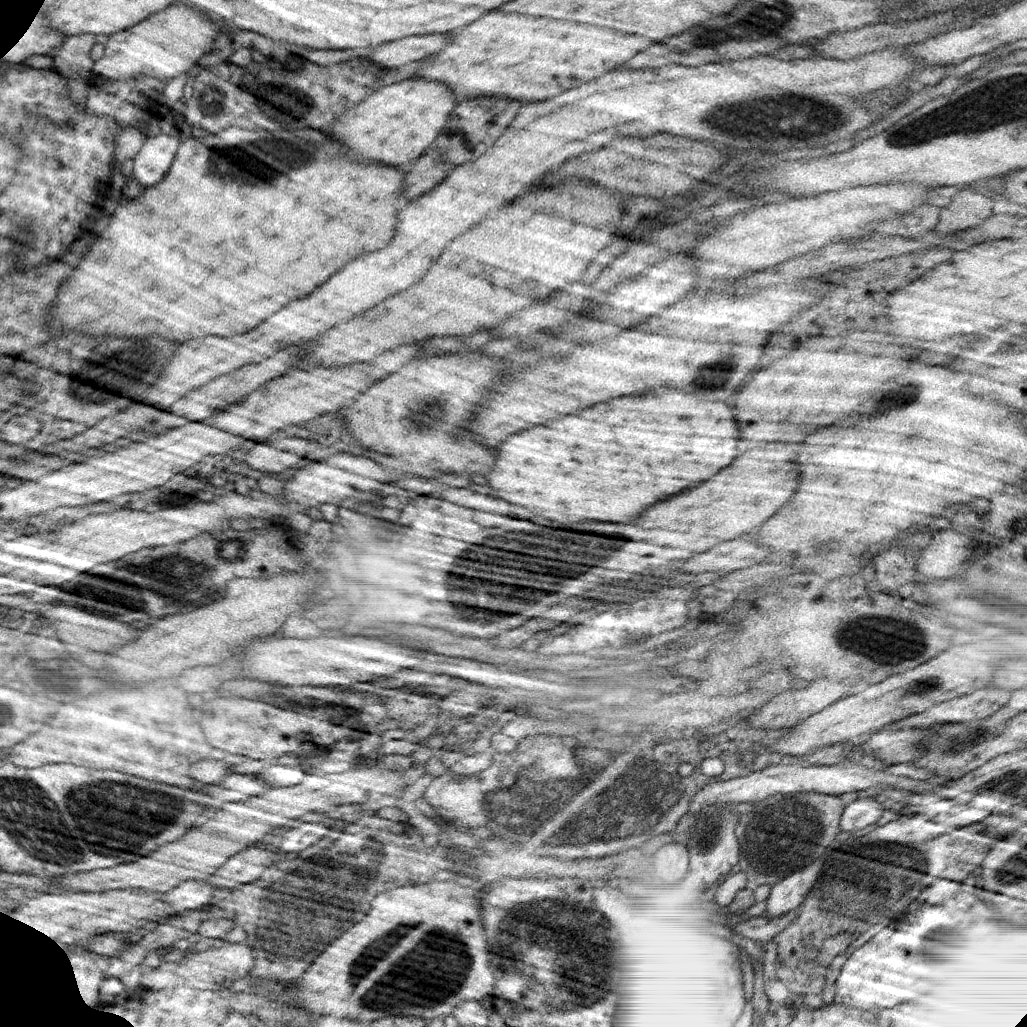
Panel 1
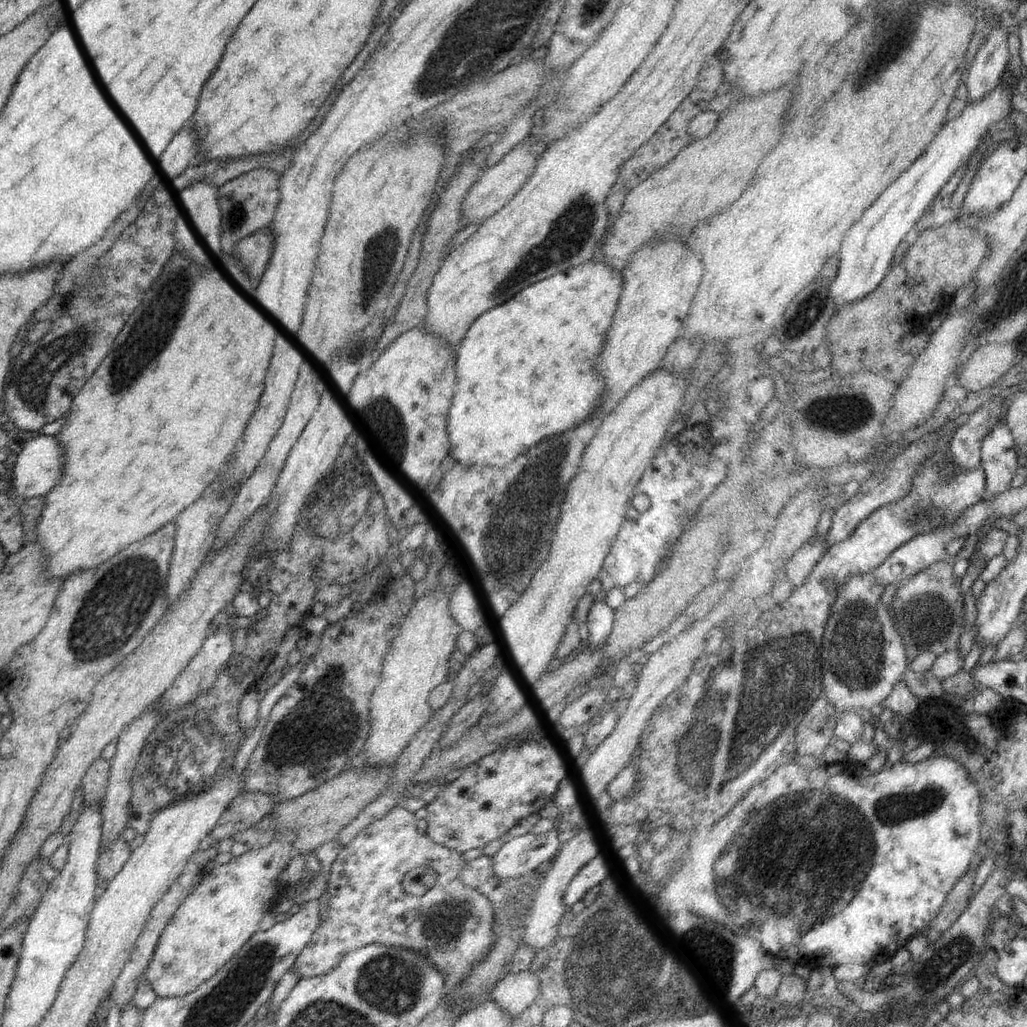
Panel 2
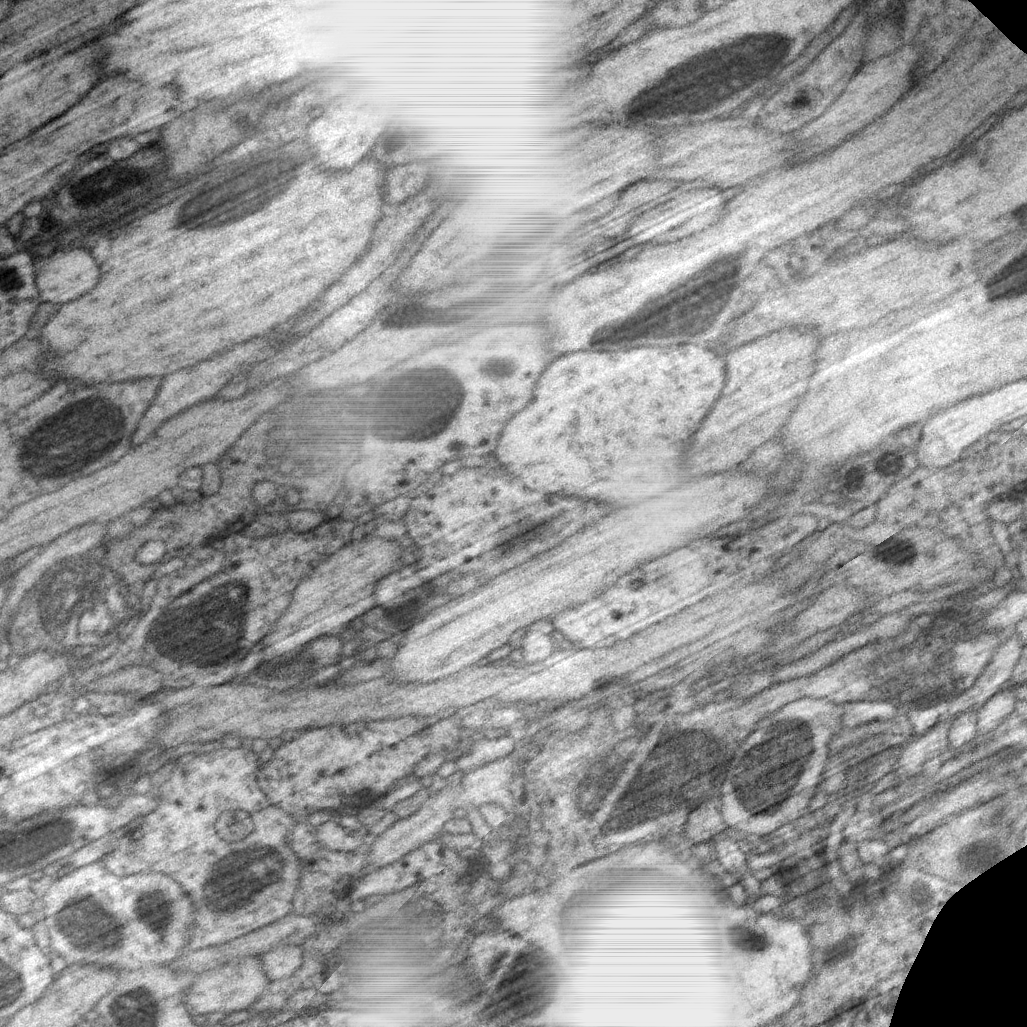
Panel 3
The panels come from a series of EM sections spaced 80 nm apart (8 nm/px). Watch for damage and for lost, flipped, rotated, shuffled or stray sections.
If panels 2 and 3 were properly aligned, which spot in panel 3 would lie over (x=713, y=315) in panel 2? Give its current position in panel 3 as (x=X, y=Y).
(x=791, y=445)

